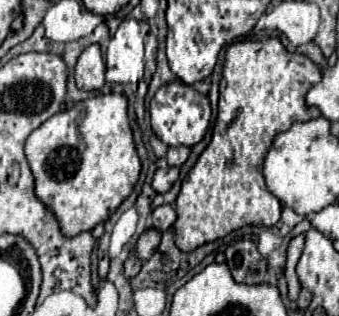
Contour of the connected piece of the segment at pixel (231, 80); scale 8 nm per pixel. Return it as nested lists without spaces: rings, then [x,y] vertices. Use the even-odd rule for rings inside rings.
[[[278,37],[238,41],[226,49],[212,141],[182,181],[176,199],[178,219],[172,229],[180,251],[194,251],[244,225],[272,227],[280,221],[282,205],[264,185],[264,155],[276,133],[296,121],[320,117],[316,107],[306,107],[306,93],[318,79],[322,79],[318,65],[306,55],[288,53]]]

